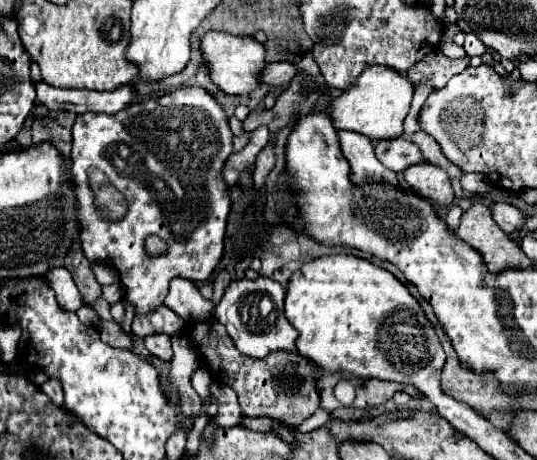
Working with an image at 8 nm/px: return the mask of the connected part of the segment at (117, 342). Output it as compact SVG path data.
M101 322L99 324L101 340L113 348L131 348L131 336L121 330L117 322Z

